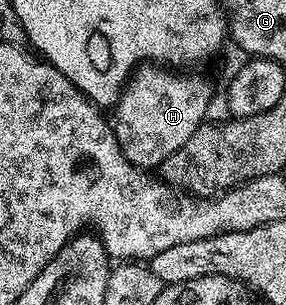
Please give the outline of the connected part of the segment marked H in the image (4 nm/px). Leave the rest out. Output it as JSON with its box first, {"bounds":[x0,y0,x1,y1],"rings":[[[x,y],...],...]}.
{"bounds":[114,62,212,170],"rings":[[[145,62],[132,73],[132,77],[124,86],[124,93],[114,106],[114,131],[116,141],[122,150],[122,154],[135,168],[145,170],[159,169],[170,154],[184,146],[196,129],[207,119],[206,112],[212,98],[212,88],[209,82],[194,74],[169,70],[164,66],[157,66],[151,62]]]}

